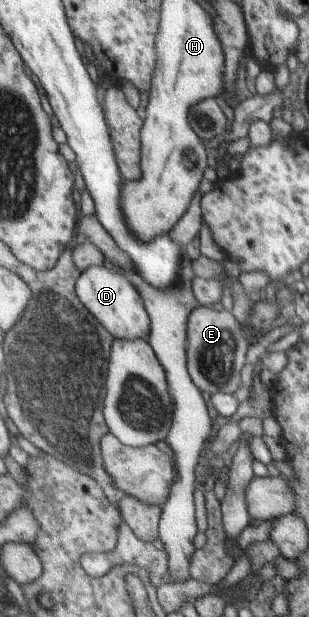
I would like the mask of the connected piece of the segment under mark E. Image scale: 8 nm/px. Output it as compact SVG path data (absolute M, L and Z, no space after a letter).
M195 305L186 319L186 370L192 384L203 393L232 394L240 385L241 367L245 363L245 352L248 346L246 339L242 336L240 325L233 318L229 310L216 311L202 305Z

